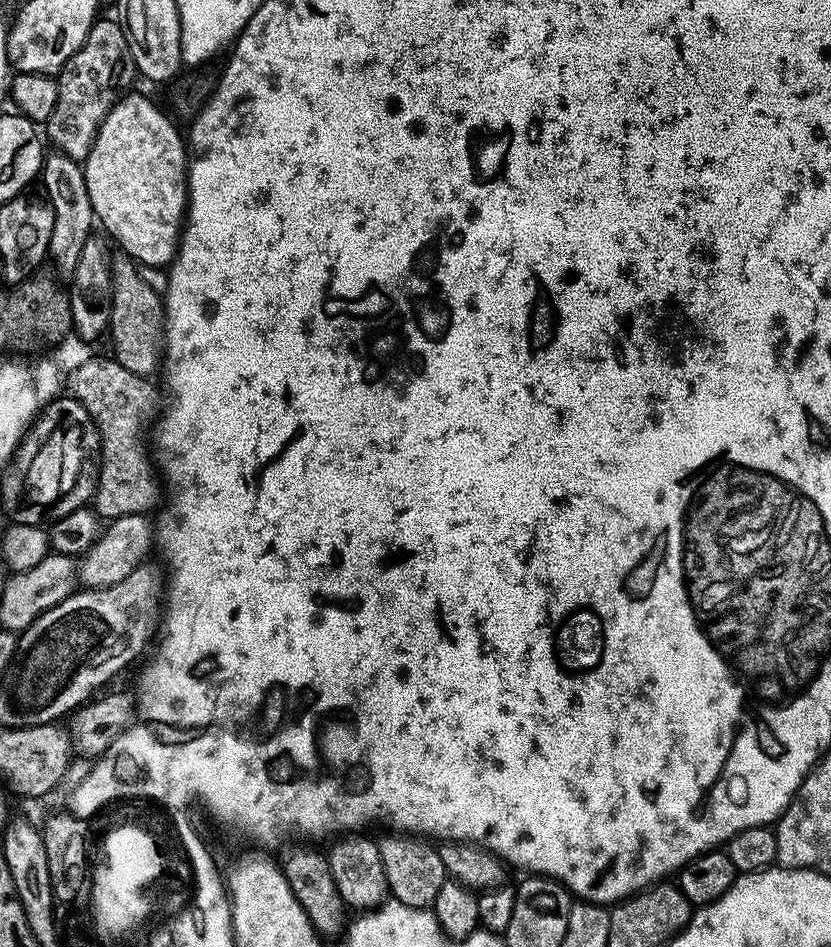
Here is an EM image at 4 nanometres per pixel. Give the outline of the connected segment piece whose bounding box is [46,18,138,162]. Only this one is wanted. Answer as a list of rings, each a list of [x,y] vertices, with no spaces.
[[[97,19],[82,46],[61,66],[55,77],[58,102],[54,102],[54,114],[50,114],[46,122],[50,144],[52,139],[51,147],[71,160],[87,160],[100,124],[116,101],[121,99],[124,84],[137,79],[137,76],[136,63],[128,54],[123,23]]]

